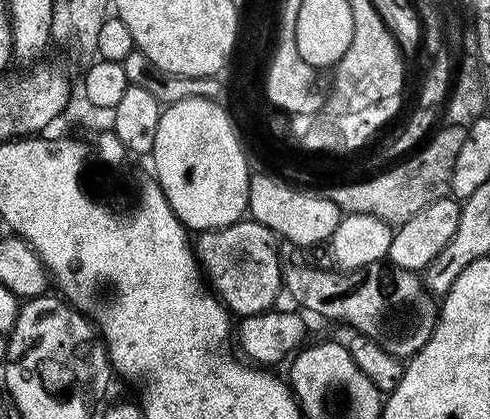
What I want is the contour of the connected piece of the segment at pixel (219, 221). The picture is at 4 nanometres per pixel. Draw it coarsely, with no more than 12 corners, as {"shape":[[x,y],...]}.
{"shape":[[162,110],[155,179],[197,233],[244,218],[251,168],[228,110]]}

